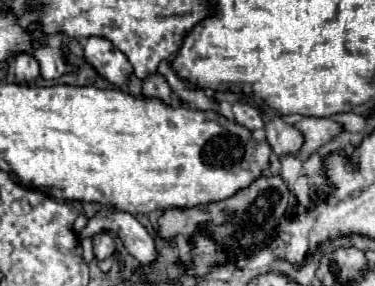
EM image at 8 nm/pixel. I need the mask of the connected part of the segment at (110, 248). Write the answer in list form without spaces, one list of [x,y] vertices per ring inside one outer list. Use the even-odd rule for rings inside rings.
[[[99,232],[93,236],[93,254],[97,260],[105,260],[115,254],[115,238],[107,232]]]

